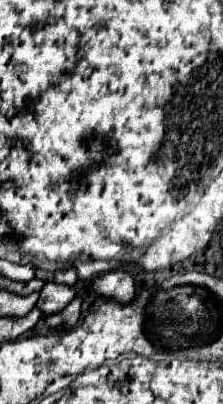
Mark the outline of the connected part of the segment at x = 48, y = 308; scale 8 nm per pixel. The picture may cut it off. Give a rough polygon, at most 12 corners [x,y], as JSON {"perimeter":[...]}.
{"perimeter":[[47,282],[37,308],[45,316],[61,312],[75,288]]}

